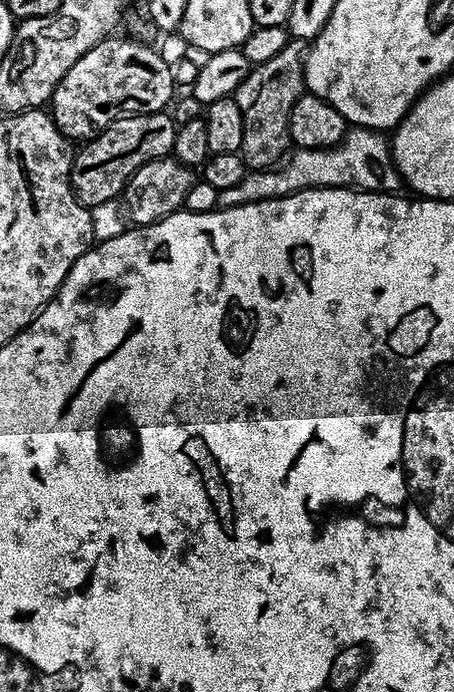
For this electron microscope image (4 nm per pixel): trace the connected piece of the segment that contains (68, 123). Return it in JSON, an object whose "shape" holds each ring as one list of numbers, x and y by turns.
{"shape":[[116,34,98,42,86,54,82,54,82,58,78,58,78,62,66,70,62,82,58,82,50,101,50,115,60,133,68,137,69,141,87,142,121,116,147,116,150,112,163,112,169,107,174,89,173,69,169,62,167,64,151,48,151,43,135,38,127,39,123,40,120,34]]}

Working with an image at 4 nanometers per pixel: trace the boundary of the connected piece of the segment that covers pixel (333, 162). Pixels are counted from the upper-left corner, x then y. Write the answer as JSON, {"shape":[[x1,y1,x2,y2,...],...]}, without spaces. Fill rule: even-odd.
{"shape":[[349,127,344,141,332,148,306,150,296,148,275,170,252,170,244,175,238,186,218,193,221,208,249,204,259,200,276,200,279,196,289,196,303,188,350,188,366,192,391,192,401,187,400,172,392,164,390,140,383,131,371,128]]}

